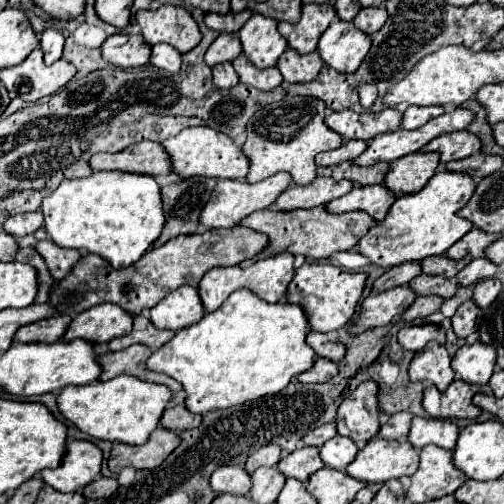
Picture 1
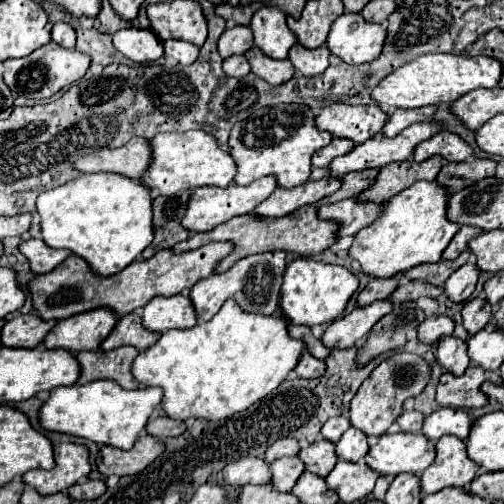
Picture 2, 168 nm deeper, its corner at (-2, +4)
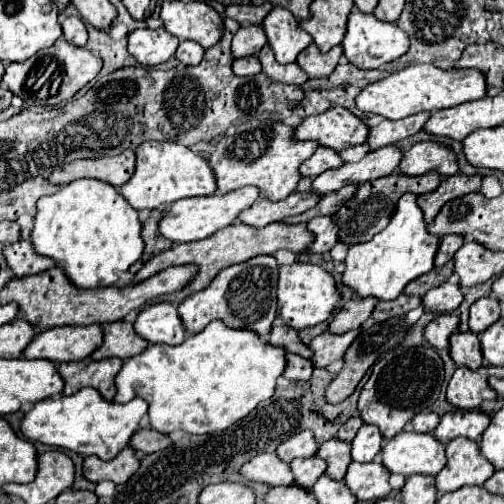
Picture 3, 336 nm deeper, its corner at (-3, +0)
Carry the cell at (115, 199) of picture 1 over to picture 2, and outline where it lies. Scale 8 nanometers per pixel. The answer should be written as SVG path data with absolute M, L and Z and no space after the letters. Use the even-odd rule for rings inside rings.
M116 173L80 175L38 197L42 239L48 247L68 249L82 257L96 275L110 277L128 267L154 237L152 197L140 181Z

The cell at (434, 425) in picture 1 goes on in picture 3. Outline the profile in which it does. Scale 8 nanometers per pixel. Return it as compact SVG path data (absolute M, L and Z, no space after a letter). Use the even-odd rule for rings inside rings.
M449 411L441 417L433 435L441 443L447 443L455 437L467 437L479 441L487 425L489 425L489 415L481 411Z

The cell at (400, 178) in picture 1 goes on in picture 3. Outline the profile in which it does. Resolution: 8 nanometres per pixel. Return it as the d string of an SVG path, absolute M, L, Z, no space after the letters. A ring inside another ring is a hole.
M393 173L383 179L375 179L375 181L367 181L363 185L359 185L355 197L351 197L335 213L335 221L339 223L339 241L349 243L349 245L369 241L373 235L377 235L379 231L383 231L387 227L391 213L395 211L395 205L403 193L423 195L423 193L435 191L439 187L439 183L441 183L441 175L435 175L435 173L425 173L419 177L403 177L401 173Z

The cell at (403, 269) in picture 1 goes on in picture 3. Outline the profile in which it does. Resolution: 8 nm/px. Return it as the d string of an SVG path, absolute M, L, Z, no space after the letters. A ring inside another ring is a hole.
M353 297L351 301L347 301L343 305L343 309L329 323L329 331L331 333L345 333L345 331L357 329L371 317L375 303L377 303L375 297L365 297L363 301L359 301L359 297Z

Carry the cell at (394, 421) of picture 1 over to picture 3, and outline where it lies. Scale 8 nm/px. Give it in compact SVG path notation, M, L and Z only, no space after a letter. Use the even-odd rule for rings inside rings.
M417 413L413 419L411 419L411 425L413 425L413 431L417 433L433 433L433 429L437 427L439 423L439 415L437 413Z

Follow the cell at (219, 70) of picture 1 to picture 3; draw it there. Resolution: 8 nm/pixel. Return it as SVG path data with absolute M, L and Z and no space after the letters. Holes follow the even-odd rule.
M255 55L243 57L243 59L235 59L233 61L233 71L237 75L257 75L261 71L261 63L257 61Z

